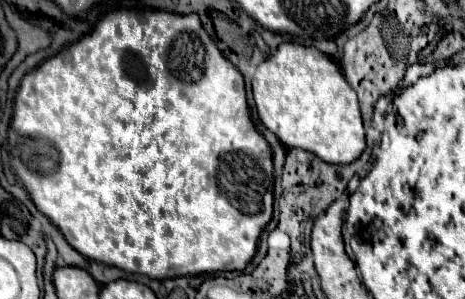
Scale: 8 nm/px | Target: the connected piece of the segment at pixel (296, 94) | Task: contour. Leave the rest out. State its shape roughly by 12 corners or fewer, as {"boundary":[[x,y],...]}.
{"boundary":[[281,43],[253,97],[285,147],[345,165],[357,95],[317,47]]}

